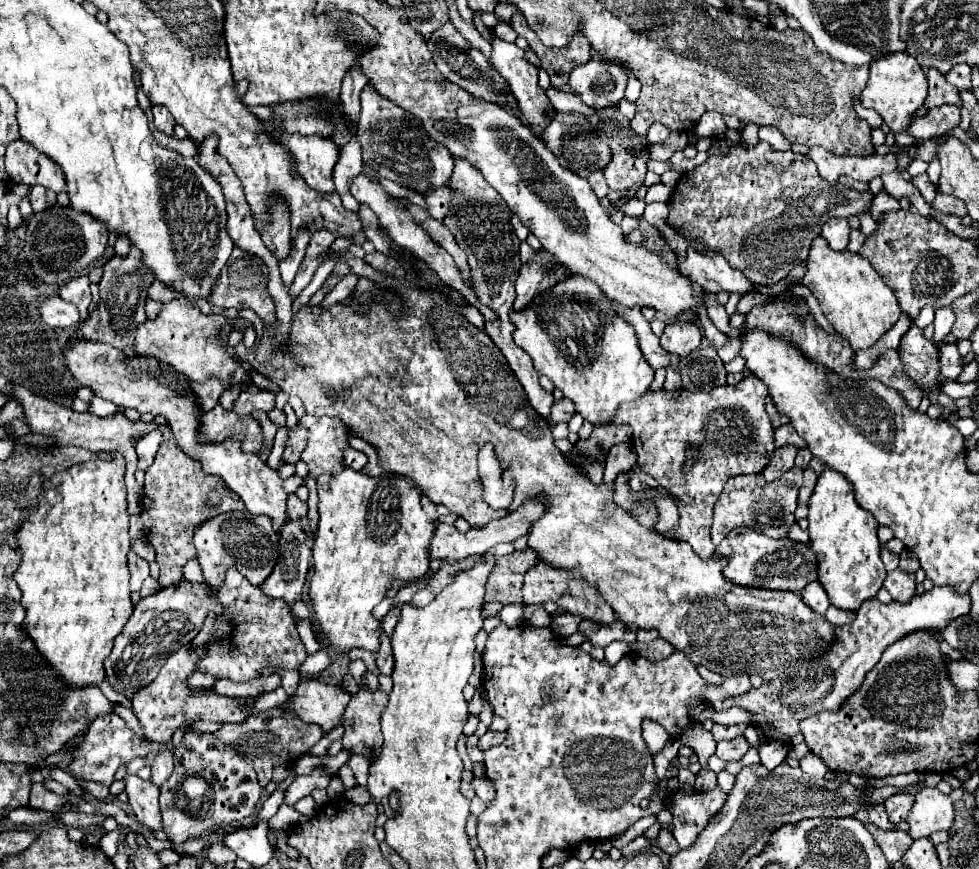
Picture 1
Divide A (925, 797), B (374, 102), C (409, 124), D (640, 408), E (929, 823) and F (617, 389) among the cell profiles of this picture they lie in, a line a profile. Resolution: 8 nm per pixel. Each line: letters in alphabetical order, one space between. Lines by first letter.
A E
B C
D
F

